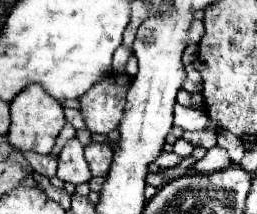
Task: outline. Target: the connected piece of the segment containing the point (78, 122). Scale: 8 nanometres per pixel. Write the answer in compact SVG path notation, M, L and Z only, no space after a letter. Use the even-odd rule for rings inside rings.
M65 108L65 120L67 120L67 122L71 122L75 130L85 128L85 120L83 120L81 112L79 112L79 110L75 110L75 108Z

